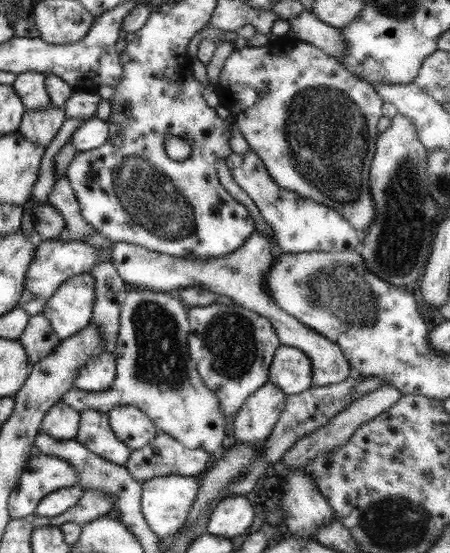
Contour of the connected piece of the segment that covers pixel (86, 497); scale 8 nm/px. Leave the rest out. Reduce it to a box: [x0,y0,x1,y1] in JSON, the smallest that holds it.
[32,489,114,528]

